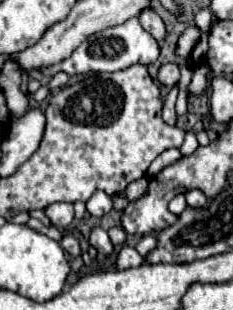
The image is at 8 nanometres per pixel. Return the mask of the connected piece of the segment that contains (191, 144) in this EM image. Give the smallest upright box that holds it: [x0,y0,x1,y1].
[179,132,199,156]

